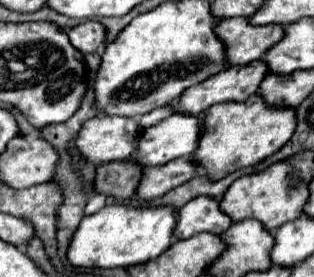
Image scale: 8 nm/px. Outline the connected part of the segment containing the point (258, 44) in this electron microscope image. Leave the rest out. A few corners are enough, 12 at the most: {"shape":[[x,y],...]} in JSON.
{"shape":[[246,17],[222,19],[216,33],[230,67],[262,59],[284,35],[280,25],[254,27]]}

